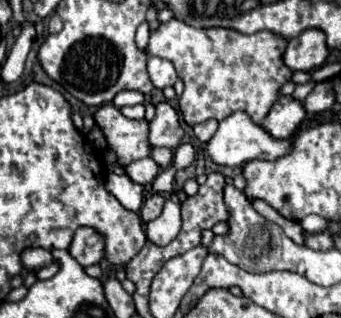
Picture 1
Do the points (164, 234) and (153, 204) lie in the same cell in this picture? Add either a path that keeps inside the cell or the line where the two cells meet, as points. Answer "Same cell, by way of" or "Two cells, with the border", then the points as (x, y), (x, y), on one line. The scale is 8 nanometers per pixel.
Two cells, with the border (144, 224), (151, 222), (152, 220), (155, 220), (156, 218), (158, 218), (158, 216), (160, 216), (165, 201)

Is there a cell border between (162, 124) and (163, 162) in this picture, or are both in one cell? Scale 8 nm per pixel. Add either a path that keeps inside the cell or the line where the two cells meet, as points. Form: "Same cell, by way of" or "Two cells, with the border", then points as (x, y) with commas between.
Two cells, with the border (151, 149), (157, 147), (168, 147), (174, 150)

